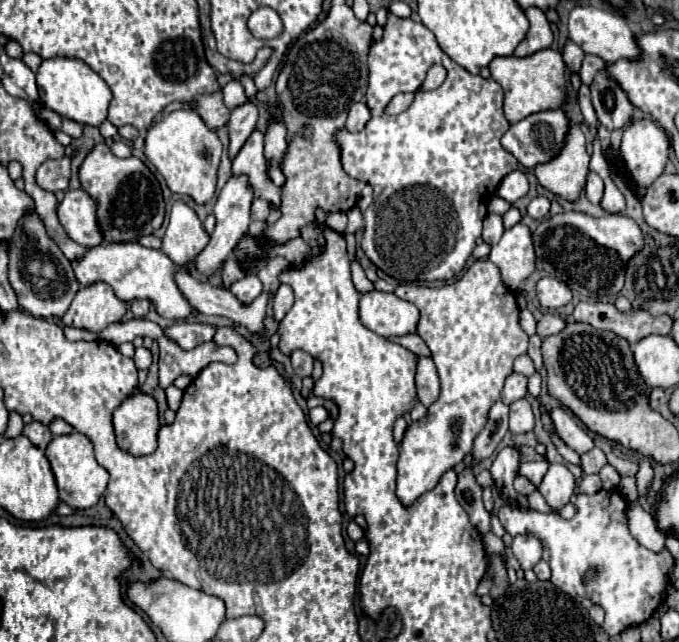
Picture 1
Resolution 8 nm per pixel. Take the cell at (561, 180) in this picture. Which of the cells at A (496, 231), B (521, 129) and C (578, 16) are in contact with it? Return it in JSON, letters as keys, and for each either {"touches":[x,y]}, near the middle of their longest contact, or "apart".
{"A":"apart","B":{"touches":[557,154]},"C":"apart"}

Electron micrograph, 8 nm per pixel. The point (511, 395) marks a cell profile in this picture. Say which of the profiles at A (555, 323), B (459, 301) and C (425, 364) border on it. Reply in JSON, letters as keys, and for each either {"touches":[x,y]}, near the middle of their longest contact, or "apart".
{"A":"apart","B":{"touches":[503,384]},"C":"apart"}

